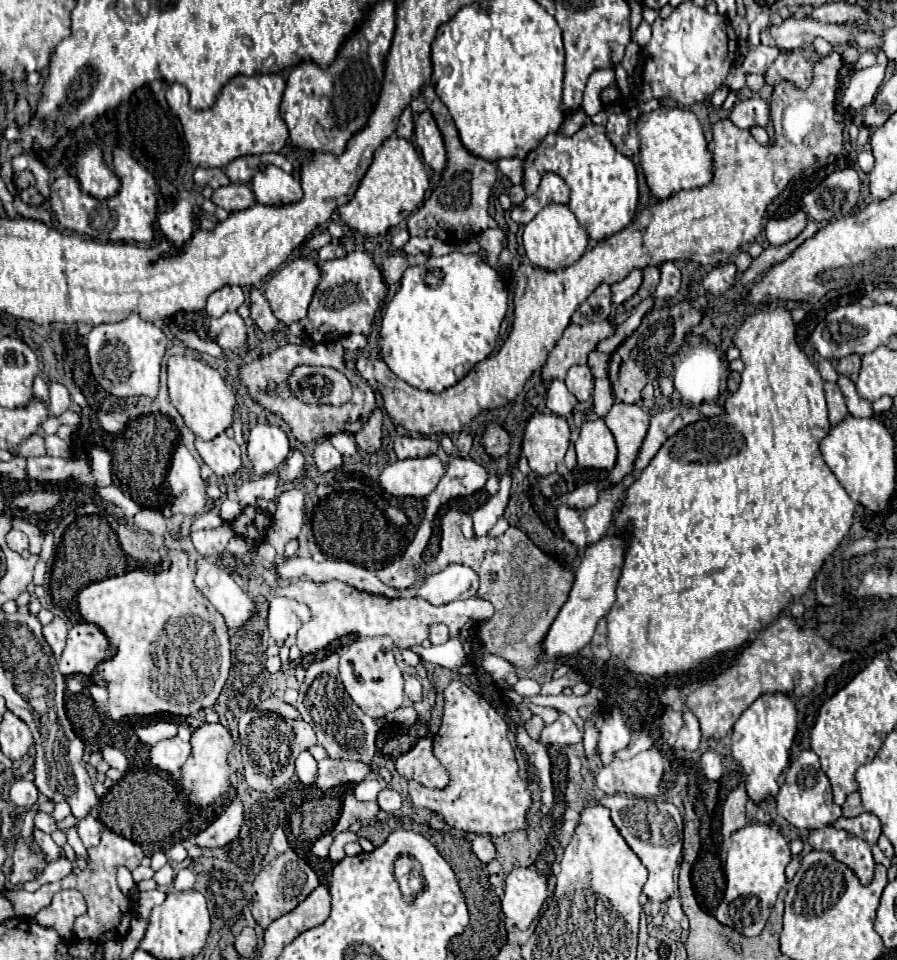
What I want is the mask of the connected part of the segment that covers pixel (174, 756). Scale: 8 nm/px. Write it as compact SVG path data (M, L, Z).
M170 737L170 739L162 739L158 743L154 743L150 747L150 763L156 769L162 769L166 773L176 773L186 759L190 757L190 743L182 741L180 737Z

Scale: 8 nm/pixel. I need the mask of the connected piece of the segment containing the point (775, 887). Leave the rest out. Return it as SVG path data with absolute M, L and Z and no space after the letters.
M756 823L732 833L730 841L732 845L726 855L726 893L716 909L716 919L742 935L756 937L768 921L778 891L786 885L784 869L790 863L790 843L780 831Z

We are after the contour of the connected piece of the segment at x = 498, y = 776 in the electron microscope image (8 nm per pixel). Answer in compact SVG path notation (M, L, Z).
M452 681L444 689L444 717L434 739L434 755L448 771L450 783L444 789L430 789L410 781L408 793L412 805L434 811L450 827L466 833L500 837L524 829L528 809L532 807L532 793L528 783L518 775L518 763L508 733L508 723L486 699L462 681Z

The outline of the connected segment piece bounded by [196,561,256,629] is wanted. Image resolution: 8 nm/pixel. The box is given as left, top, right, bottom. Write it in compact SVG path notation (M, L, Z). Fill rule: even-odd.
M206 561L198 563L196 587L224 617L228 629L242 629L256 615L256 605L248 593L242 591L230 575L226 577L224 571L210 573L210 565Z

